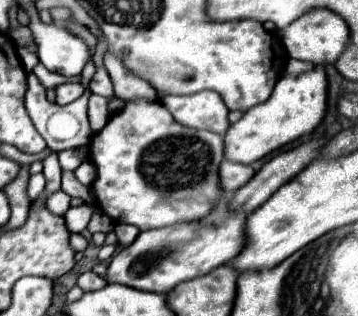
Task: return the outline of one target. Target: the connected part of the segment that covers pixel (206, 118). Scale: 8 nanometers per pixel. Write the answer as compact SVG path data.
M200 91L194 95L166 95L160 103L172 113L172 117L184 127L208 129L218 135L224 135L230 127L228 107L222 103L222 97L214 91Z

